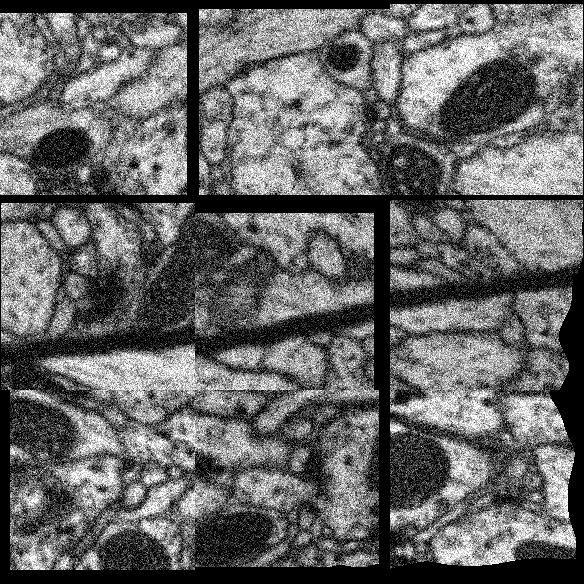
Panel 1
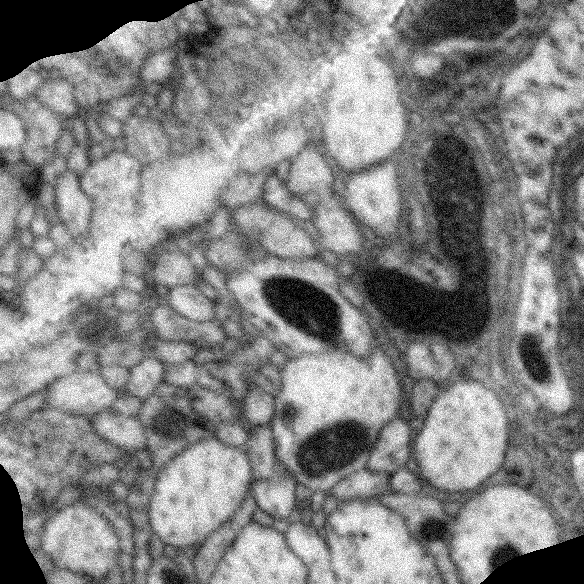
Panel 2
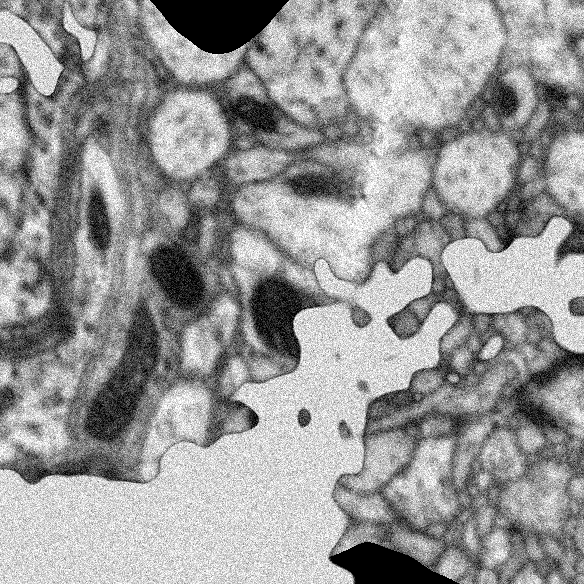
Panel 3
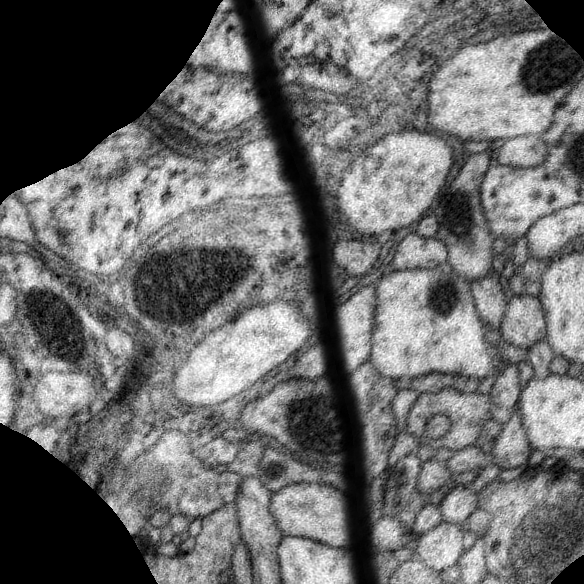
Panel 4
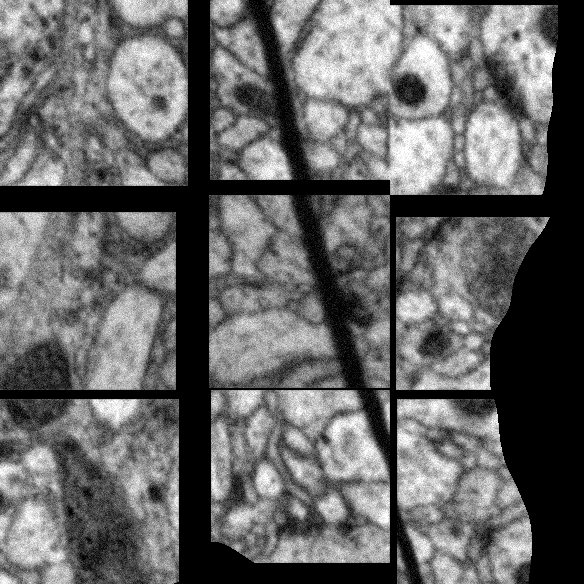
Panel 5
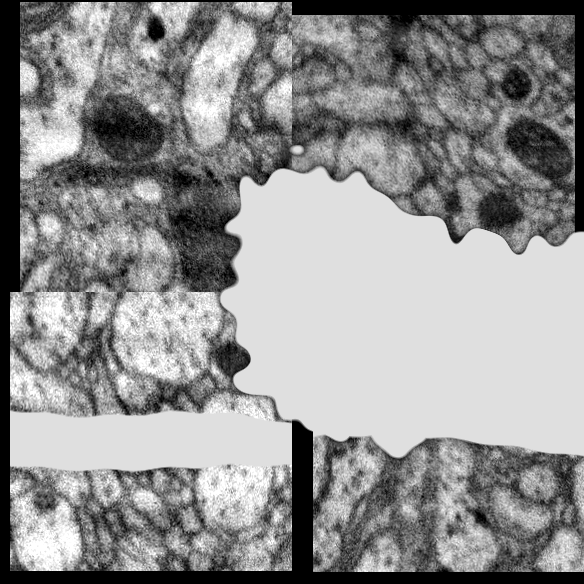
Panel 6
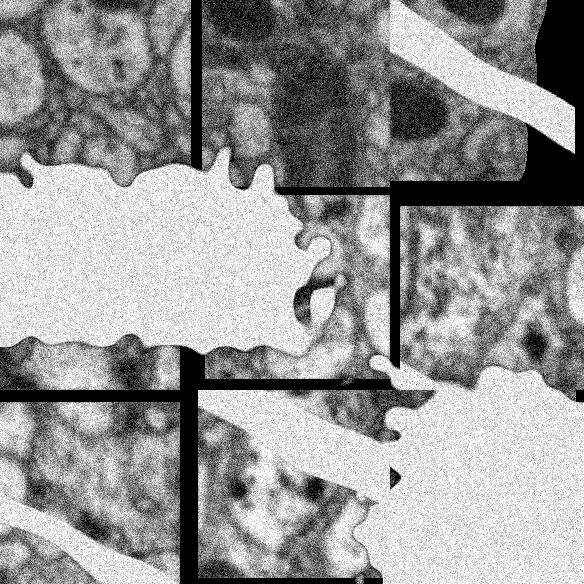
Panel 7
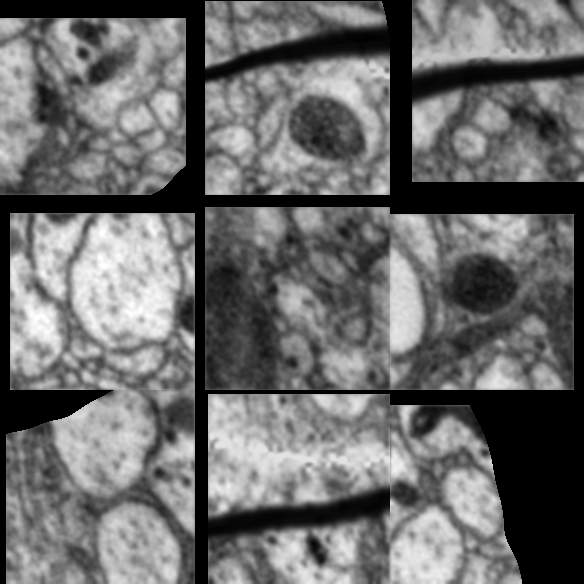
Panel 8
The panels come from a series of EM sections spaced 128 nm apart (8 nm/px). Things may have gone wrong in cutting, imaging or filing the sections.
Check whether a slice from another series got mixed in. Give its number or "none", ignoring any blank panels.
1

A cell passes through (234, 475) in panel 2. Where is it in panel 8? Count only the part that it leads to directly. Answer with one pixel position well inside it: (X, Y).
(427, 553)

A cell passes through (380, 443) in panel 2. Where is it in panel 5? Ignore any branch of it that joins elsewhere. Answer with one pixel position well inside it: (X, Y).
(244, 130)

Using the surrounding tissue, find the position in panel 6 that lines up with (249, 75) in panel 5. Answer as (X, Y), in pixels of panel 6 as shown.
(23, 361)

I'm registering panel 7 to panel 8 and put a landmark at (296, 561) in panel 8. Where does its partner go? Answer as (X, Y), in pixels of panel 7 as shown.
(240, 512)

